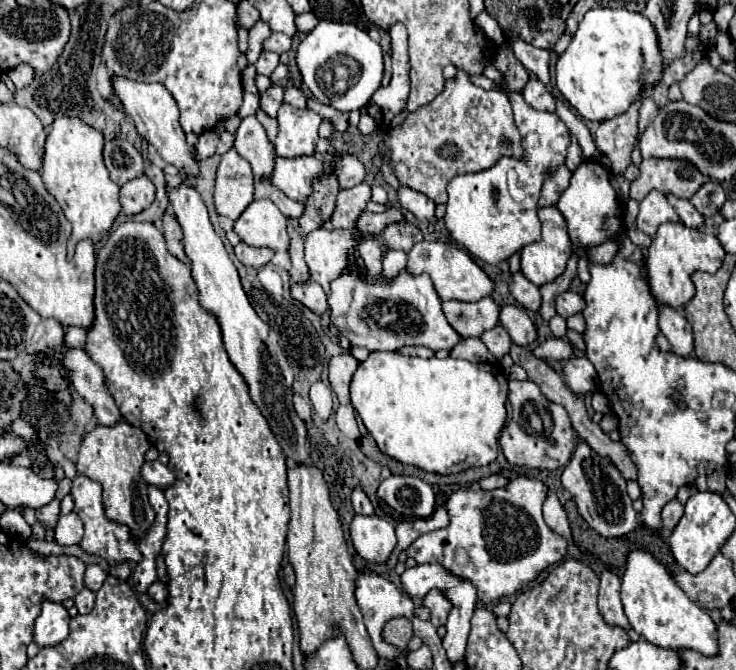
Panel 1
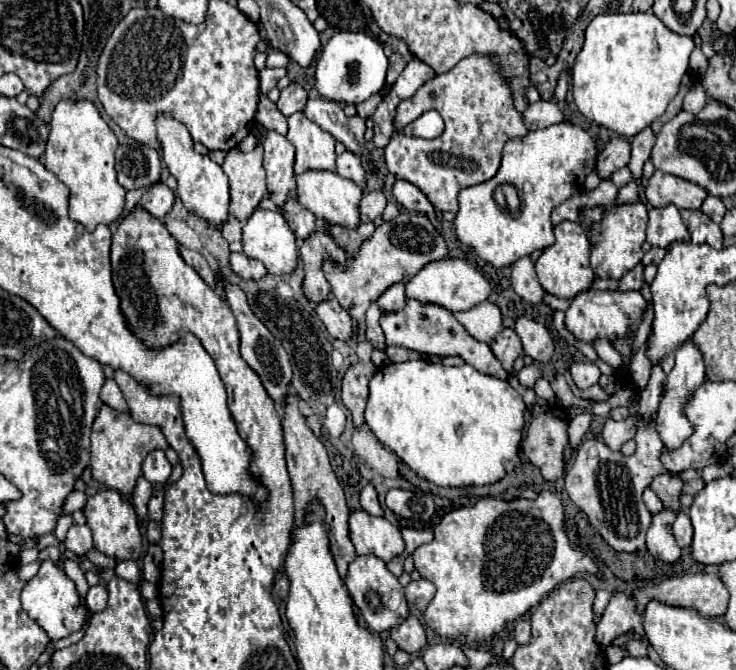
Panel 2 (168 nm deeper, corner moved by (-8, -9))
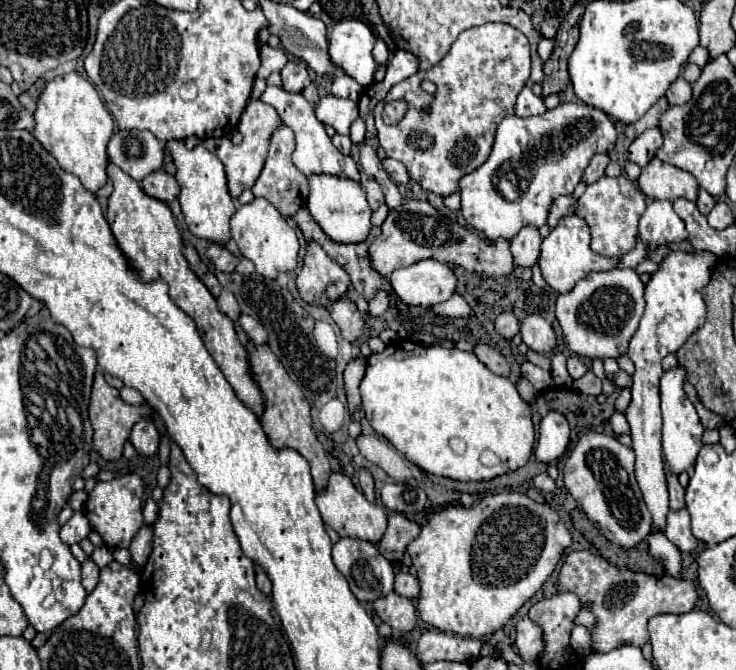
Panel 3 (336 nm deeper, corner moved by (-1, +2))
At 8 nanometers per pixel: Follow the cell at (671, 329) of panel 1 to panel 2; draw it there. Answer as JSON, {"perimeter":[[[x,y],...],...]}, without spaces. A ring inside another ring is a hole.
{"perimeter":[[[686,340],[682,342],[678,348],[676,348],[676,364],[672,368],[672,372],[668,374],[668,390],[660,402],[660,408],[658,408],[658,424],[656,424],[656,430],[662,438],[662,442],[668,446],[668,448],[678,448],[690,434],[692,434],[692,424],[688,424],[688,420],[684,420],[684,414],[682,414],[682,406],[686,404],[686,398],[696,390],[696,386],[700,386],[704,382],[704,358],[702,358],[702,352],[698,350],[698,346],[692,342],[692,340]]]}

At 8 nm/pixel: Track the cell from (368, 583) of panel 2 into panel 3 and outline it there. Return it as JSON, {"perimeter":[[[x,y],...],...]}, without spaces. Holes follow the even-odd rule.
{"perimeter":[[[341,537],[335,545],[333,545],[333,561],[335,567],[343,573],[343,577],[349,581],[351,593],[359,599],[359,601],[375,601],[377,597],[383,597],[387,593],[393,591],[393,567],[391,563],[377,551],[377,547],[369,541],[363,539],[351,539],[351,537]]]}

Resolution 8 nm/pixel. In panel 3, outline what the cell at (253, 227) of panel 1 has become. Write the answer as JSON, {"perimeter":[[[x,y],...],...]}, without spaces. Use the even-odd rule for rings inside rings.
{"perimeter":[[[259,197],[247,205],[241,205],[231,217],[231,235],[239,245],[241,253],[255,263],[257,273],[267,279],[277,279],[279,273],[287,273],[297,267],[299,241],[295,229],[287,225],[281,213],[267,199]]]}

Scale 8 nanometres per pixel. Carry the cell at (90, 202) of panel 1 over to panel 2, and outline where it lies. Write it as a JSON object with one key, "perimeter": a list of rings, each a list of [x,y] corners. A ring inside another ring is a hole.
{"perimeter":[[[62,100],[50,122],[50,138],[44,152],[44,166],[56,174],[56,178],[70,188],[70,218],[80,222],[88,232],[96,226],[112,226],[122,218],[126,190],[116,182],[114,152],[118,140],[110,126],[102,120],[92,102]]]}

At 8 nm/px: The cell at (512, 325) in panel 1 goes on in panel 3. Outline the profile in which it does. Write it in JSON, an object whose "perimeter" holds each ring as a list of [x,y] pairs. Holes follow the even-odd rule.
{"perimeter":[[[529,315],[521,321],[523,343],[537,353],[551,353],[555,349],[555,331],[541,315]]]}

